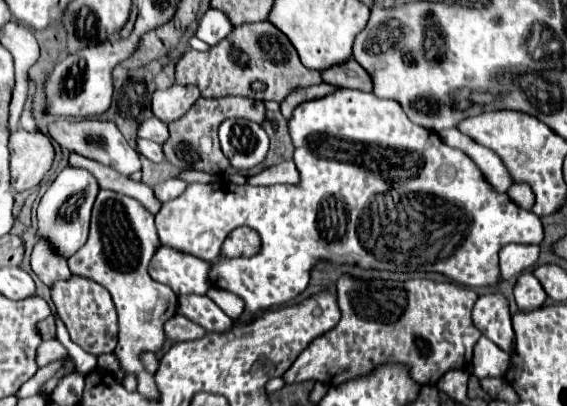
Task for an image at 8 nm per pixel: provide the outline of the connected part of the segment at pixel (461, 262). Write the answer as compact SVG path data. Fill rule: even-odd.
M335 89L335 93L329 93L327 97L321 97L321 99L309 101L309 103L305 101L303 105L297 107L295 113L289 119L289 135L291 135L291 141L293 141L293 147L295 147L295 151L293 151L295 159L293 161L297 163L297 171L301 175L301 183L297 187L285 187L285 185L251 187L251 185L235 185L231 181L193 183L193 185L187 185L187 189L177 199L163 203L159 213L155 215L155 225L157 225L159 239L165 245L171 245L173 249L179 249L183 253L191 253L191 255L207 261L211 265L211 271L209 271L211 285L239 295L247 305L247 319L257 311L264 311L269 307L287 303L287 301L295 299L299 293L303 293L307 289L307 283L309 283L309 271L319 261L329 261L333 265L339 265L339 263L341 265L359 265L361 269L367 269L367 271L373 269L373 271L393 271L393 273L415 273L415 271L441 273L441 275L449 277L449 281L455 281L455 283L465 285L465 287L487 287L487 285L495 285L499 281L497 253L503 245L509 245L509 243L537 245L537 243L543 241L543 225L541 225L537 215L533 215L531 211L515 205L507 197L507 193L493 191L491 185L487 185L481 171L477 169L477 165L465 153L443 145L441 139L437 137L437 133L411 123L409 117L403 113L401 105L393 99L379 99L373 93L355 91L355 89ZM237 227L251 227L253 231L257 231L257 235L261 239L261 249L259 249L257 255L253 255L249 259L221 259L221 245L223 245L225 237Z

